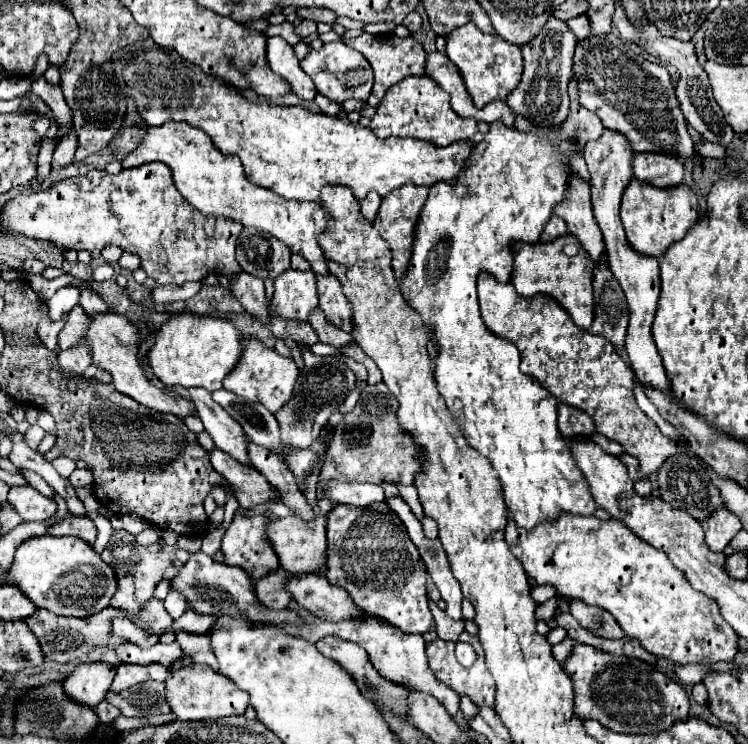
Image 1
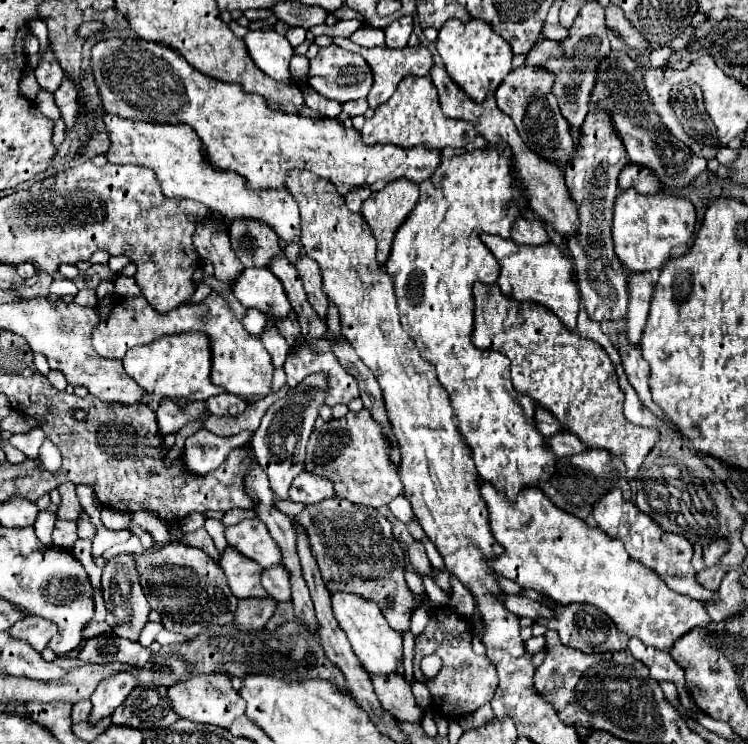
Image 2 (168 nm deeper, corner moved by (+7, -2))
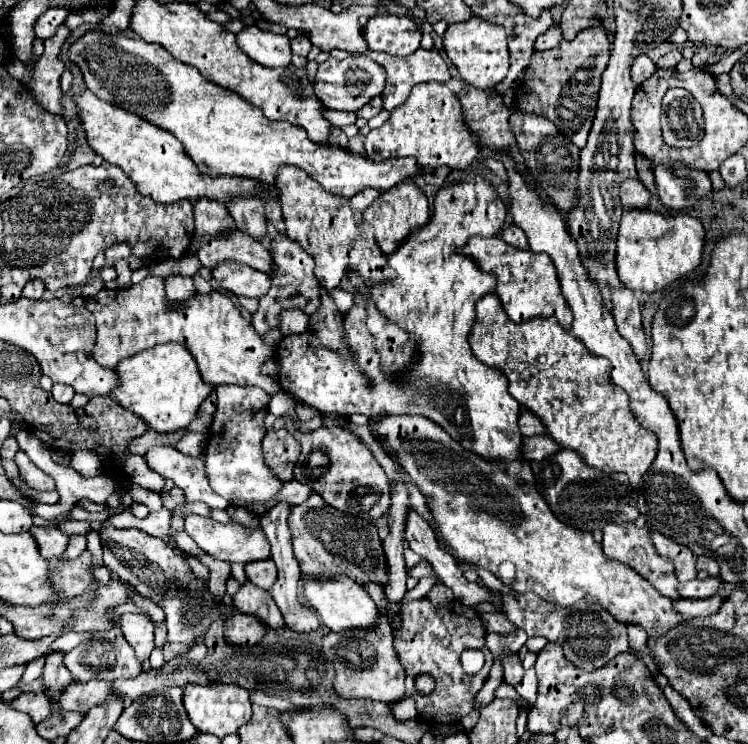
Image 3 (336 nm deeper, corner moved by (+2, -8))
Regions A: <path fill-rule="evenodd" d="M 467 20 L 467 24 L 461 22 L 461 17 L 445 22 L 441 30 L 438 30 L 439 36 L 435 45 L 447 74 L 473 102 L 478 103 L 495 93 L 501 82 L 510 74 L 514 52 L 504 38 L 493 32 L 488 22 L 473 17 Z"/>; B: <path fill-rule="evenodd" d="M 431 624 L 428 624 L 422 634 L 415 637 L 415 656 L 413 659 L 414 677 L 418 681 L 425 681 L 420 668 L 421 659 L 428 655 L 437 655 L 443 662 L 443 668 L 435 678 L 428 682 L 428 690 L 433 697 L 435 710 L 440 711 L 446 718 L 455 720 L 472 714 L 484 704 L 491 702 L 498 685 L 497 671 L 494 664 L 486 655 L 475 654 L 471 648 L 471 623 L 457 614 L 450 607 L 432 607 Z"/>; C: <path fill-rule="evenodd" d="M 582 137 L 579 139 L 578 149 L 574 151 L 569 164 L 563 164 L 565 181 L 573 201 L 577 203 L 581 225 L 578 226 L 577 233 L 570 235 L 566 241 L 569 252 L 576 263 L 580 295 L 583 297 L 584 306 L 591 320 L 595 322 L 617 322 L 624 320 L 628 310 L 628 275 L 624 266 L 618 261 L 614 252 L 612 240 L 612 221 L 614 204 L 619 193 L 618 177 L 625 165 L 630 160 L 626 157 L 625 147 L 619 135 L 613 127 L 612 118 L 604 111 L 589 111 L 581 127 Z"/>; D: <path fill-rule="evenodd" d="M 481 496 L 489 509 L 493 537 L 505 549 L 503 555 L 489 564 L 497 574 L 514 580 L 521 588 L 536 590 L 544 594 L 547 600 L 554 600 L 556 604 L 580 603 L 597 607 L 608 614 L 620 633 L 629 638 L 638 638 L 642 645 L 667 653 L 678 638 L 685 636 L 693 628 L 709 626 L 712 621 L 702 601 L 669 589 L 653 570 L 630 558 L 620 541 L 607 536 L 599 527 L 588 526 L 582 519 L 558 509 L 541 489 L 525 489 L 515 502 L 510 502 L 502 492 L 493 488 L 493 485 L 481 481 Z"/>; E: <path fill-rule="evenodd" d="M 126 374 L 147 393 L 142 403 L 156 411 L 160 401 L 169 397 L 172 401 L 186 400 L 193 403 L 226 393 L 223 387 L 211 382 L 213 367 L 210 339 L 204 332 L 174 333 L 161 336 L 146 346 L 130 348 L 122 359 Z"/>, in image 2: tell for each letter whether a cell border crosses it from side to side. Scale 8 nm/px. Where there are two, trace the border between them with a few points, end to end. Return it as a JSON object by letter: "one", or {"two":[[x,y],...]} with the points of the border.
{"A":"one","B":"one","C":"one","D":"one","E":"one"}

